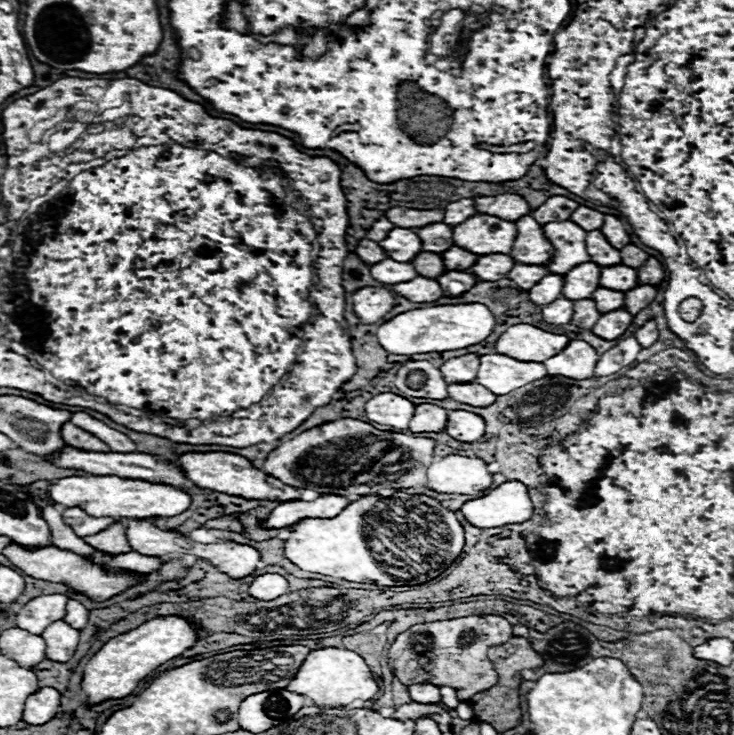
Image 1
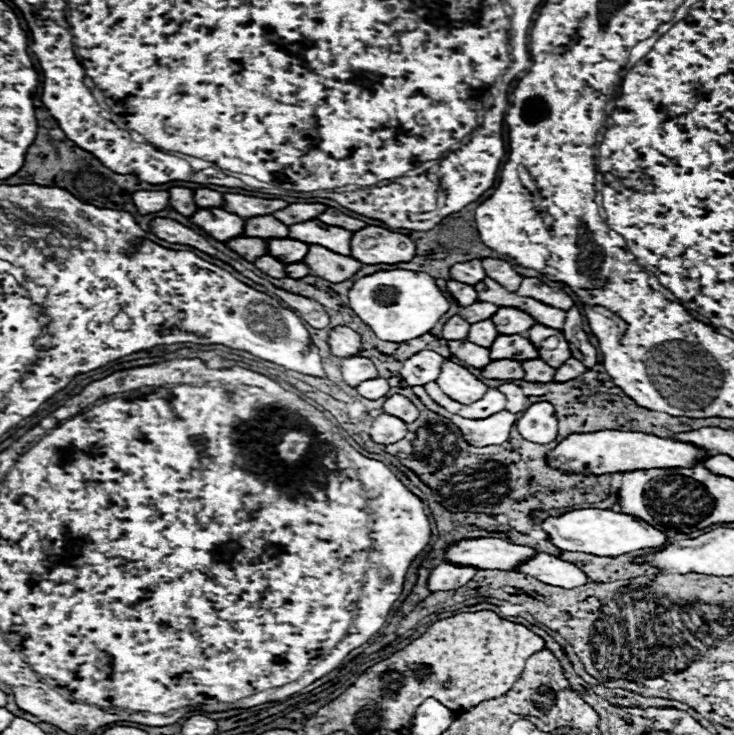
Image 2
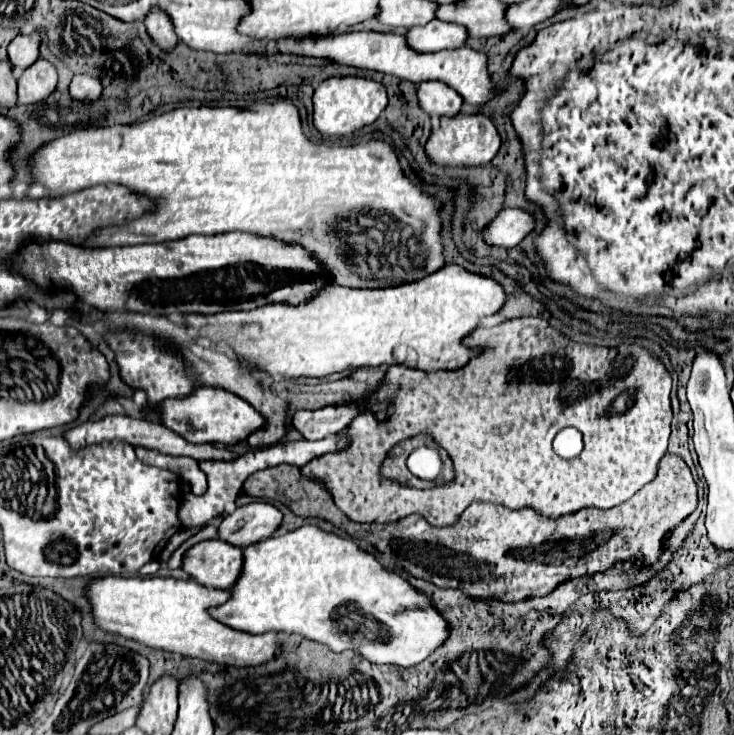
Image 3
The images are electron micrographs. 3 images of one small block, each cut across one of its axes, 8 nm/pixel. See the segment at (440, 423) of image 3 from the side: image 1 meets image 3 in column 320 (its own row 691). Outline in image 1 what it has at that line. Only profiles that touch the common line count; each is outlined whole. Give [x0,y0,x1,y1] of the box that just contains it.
[388,614,512,702]

